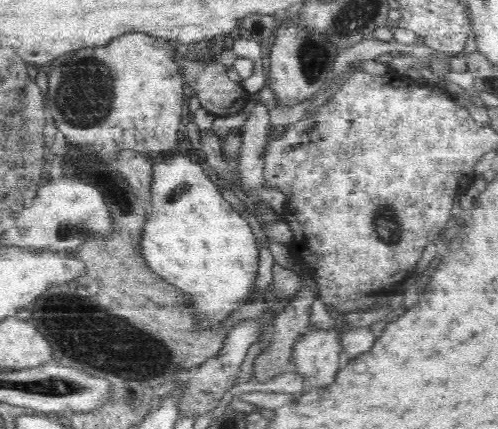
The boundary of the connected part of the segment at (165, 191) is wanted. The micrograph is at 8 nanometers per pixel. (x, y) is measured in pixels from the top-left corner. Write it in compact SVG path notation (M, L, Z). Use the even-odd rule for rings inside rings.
M177 155L153 164L149 189L151 207L147 207L147 242L143 242L142 254L145 261L151 262L150 269L183 293L191 294L195 307L207 317L215 317L215 321L241 308L255 288L259 250L248 222L223 199L219 182L201 162L192 162L186 155Z

